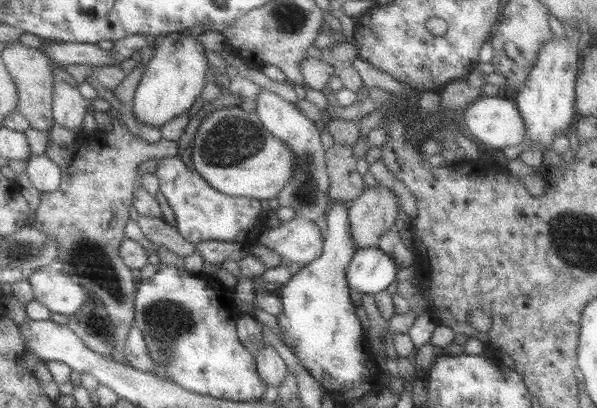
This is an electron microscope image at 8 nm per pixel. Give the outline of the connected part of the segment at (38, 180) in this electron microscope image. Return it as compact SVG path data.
M46 153L29 159L27 173L41 193L53 193L62 188L62 167Z

